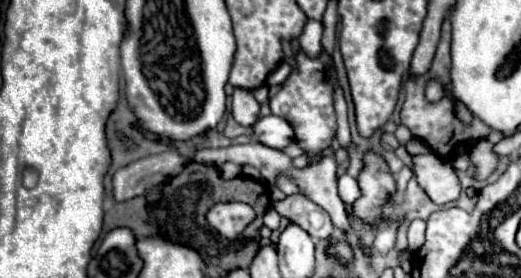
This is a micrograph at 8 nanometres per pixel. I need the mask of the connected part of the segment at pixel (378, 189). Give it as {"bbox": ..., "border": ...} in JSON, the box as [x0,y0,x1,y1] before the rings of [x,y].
{"bbox":[353,154,395,222],"border":[[[367,154],[365,164],[365,170],[359,174],[363,196],[353,202],[353,212],[367,222],[379,222],[383,202],[395,192],[395,178],[391,176],[389,166],[375,154]]]}

